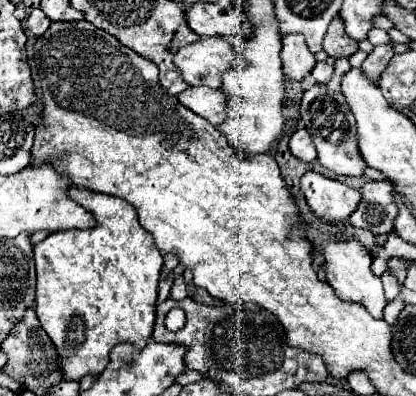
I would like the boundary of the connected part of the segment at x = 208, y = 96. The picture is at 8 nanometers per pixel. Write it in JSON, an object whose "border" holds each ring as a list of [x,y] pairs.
{"border":[[[190,87],[178,95],[178,101],[196,115],[208,119],[212,125],[220,125],[228,113],[226,95],[220,89]]]}

